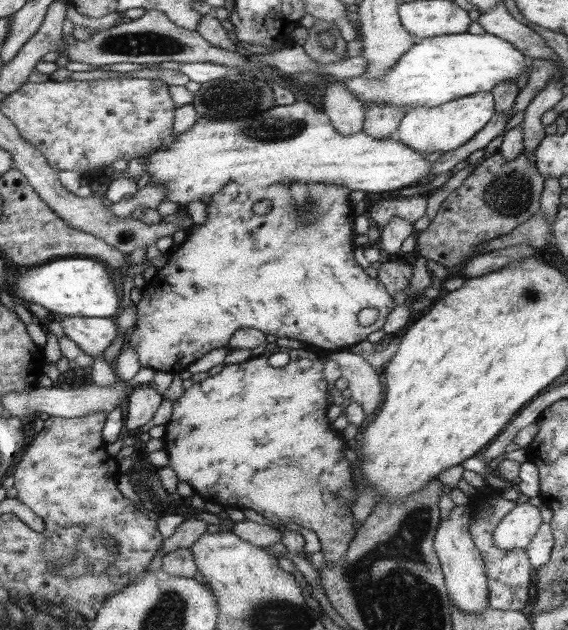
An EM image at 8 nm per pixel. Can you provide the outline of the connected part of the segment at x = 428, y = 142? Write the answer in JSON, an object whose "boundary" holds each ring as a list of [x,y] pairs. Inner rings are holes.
{"boundary":[[[476,93],[470,97],[460,97],[456,101],[448,101],[436,107],[416,105],[416,107],[406,109],[404,117],[400,119],[398,129],[396,129],[396,139],[424,155],[434,153],[434,151],[446,153],[468,143],[494,115],[496,115],[494,97],[490,93]]]}

